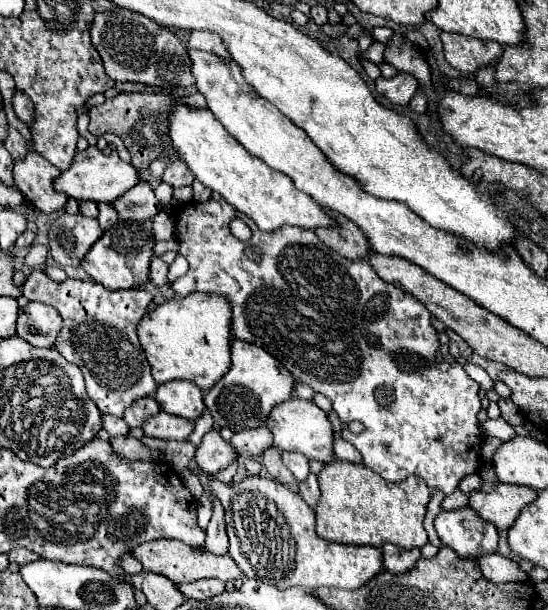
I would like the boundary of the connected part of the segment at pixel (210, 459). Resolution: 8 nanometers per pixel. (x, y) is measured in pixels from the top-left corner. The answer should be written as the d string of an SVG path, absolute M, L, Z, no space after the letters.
M210 430L202 436L202 442L196 446L196 464L210 472L210 474L218 474L220 470L224 470L236 456L236 450L232 448L230 442L226 442L216 430Z

